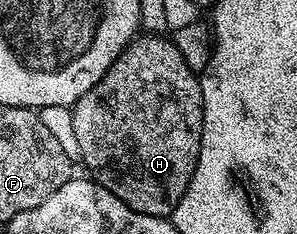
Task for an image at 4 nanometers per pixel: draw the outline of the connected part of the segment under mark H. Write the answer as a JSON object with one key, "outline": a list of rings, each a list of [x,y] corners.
{"outline":[[[144,33],[142,36],[132,38],[130,44],[121,52],[121,56],[117,56],[117,60],[109,68],[109,72],[105,72],[105,76],[101,76],[99,83],[93,88],[89,88],[89,92],[85,92],[85,96],[81,96],[81,100],[77,100],[75,105],[70,107],[70,112],[73,116],[75,146],[79,150],[81,162],[87,165],[88,171],[86,170],[86,173],[94,181],[101,183],[109,192],[113,192],[113,196],[117,196],[122,200],[129,209],[148,214],[149,216],[167,218],[174,215],[181,196],[185,196],[185,188],[189,188],[189,180],[195,171],[197,156],[201,148],[203,97],[201,96],[199,80],[200,75],[189,68],[189,64],[181,57],[179,49],[176,48],[174,41],[170,37]]]}

